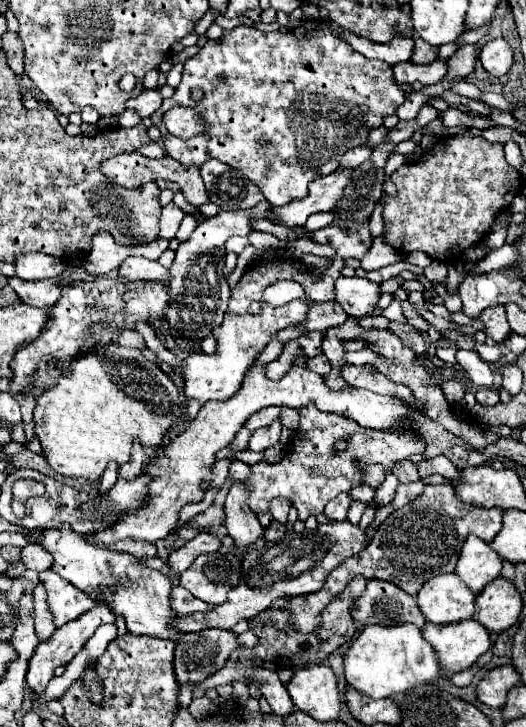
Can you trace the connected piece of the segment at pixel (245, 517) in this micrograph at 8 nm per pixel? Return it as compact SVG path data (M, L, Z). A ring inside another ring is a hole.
M234 482L226 502L224 502L224 526L228 528L228 536L234 538L234 546L240 550L240 556L262 536L262 526L254 512L250 512L246 504L246 488L242 482Z

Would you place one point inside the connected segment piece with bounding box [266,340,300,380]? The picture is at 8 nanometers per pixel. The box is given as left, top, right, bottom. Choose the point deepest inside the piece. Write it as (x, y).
(275, 370)

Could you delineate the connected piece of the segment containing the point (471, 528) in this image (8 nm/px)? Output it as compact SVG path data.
M426 486L424 492L412 500L410 504L394 510L376 530L374 538L370 540L368 548L344 560L334 572L330 572L324 588L316 594L306 594L298 598L288 598L286 610L294 612L294 628L300 632L312 632L316 624L320 624L320 612L326 604L346 588L346 584L362 574L366 580L386 580L408 594L416 594L418 588L426 580L438 574L454 572L462 542L468 534L480 534L484 542L490 542L502 528L502 510L500 508L480 508L472 504L462 504L454 496L450 486Z

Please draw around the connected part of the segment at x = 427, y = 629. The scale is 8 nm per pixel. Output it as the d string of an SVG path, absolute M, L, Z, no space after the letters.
M474 620L444 626L426 622L420 632L436 652L442 670L452 674L470 668L490 648L490 634Z

